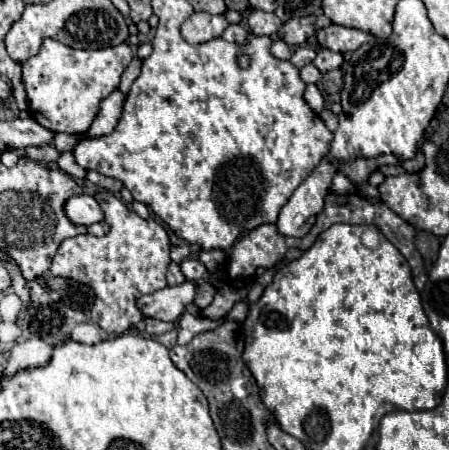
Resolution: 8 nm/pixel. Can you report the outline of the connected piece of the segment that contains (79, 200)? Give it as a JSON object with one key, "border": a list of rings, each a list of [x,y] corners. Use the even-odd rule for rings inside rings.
{"border":[[[81,194],[81,196],[73,196],[65,202],[65,214],[69,216],[69,220],[73,220],[75,224],[83,224],[83,226],[91,226],[95,222],[103,220],[103,210],[97,204],[97,200],[89,194]]]}

